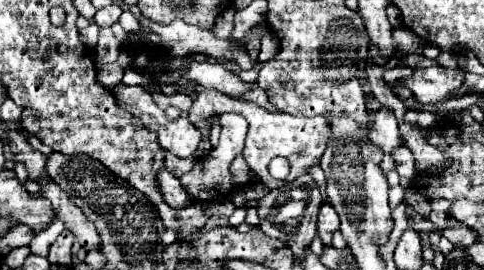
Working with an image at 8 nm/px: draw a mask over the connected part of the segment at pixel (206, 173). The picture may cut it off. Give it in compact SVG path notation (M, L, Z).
M223 113L219 115L219 123L221 123L221 137L219 137L219 145L215 149L211 149L211 153L203 159L199 159L193 167L193 171L185 173L181 177L181 185L187 189L187 193L193 199L199 201L217 201L217 199L225 199L229 195L235 193L235 185L231 183L231 173L229 173L229 165L233 163L233 159L237 155L241 155L243 145L245 145L245 135L247 135L247 121L243 119L243 115L235 115L235 113Z

